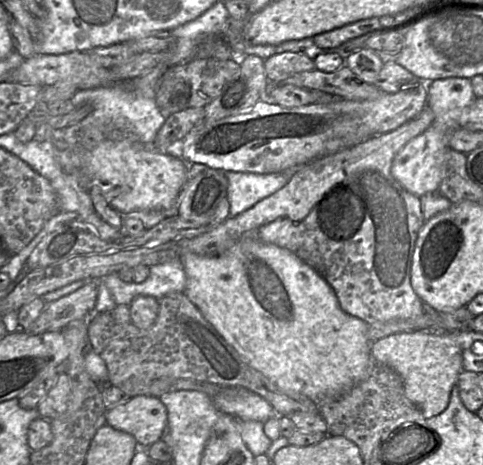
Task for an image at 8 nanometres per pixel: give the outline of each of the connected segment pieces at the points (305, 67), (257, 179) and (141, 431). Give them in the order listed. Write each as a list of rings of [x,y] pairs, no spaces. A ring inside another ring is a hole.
[[[281,52],[264,60],[270,83],[282,83],[293,74],[315,69],[314,60],[303,53]]]
[[[224,172],[228,180],[230,217],[241,214],[262,199],[274,194],[290,179],[283,172],[268,174]]]
[[[139,395],[128,402],[108,408],[105,414],[106,425],[132,435],[140,447],[149,447],[157,442],[167,424],[167,409],[158,397]]]

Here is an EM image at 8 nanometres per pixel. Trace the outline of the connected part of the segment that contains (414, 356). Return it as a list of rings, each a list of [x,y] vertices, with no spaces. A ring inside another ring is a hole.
[[[434,331],[402,332],[381,338],[371,345],[374,362],[394,369],[402,378],[406,397],[418,407],[426,419],[442,413],[448,406],[453,387],[463,371],[463,357],[455,335],[445,335]]]

